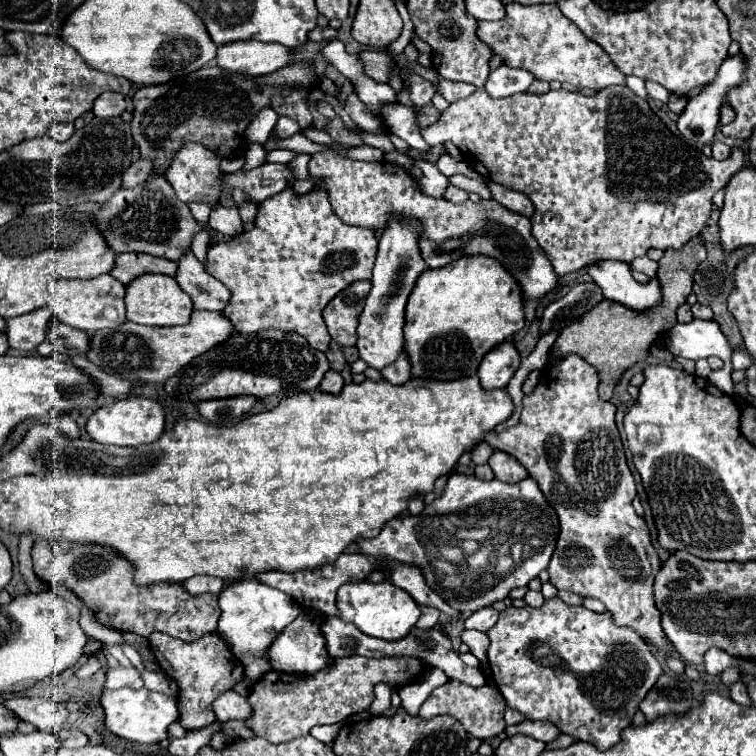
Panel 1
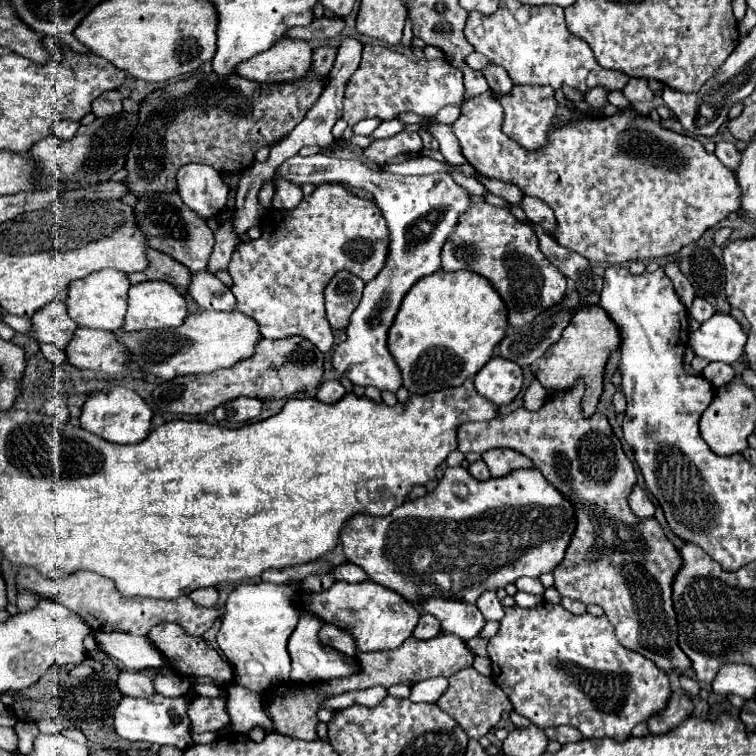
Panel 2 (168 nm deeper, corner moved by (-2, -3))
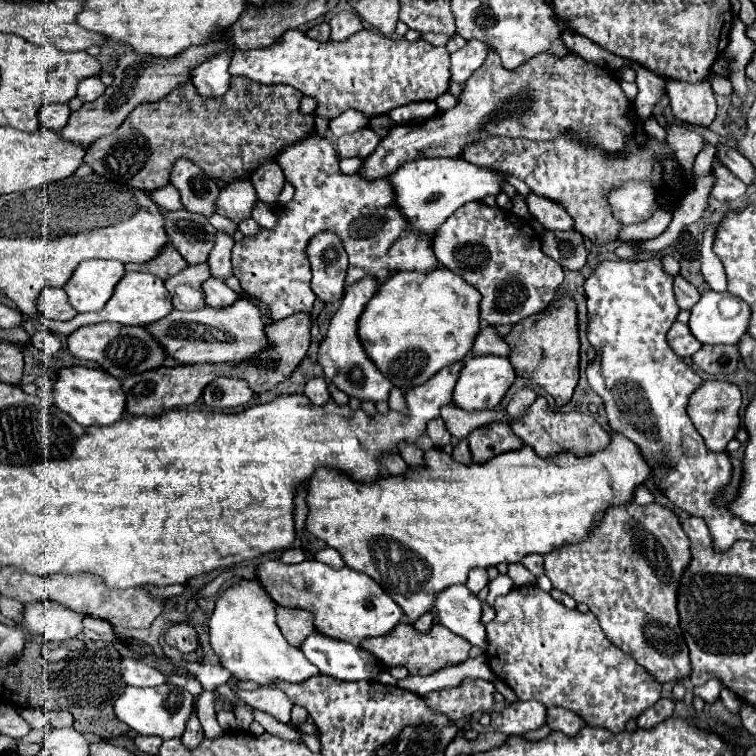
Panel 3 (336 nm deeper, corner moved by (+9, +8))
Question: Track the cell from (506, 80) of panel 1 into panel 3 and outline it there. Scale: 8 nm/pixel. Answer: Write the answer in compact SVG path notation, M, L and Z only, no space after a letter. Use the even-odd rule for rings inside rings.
M466 41L466 45L450 55L450 73L454 83L466 83L470 75L484 63L488 47L482 41Z

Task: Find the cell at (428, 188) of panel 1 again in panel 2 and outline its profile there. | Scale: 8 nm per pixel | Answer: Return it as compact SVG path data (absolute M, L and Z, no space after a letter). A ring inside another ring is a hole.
M321 154L309 158L293 156L291 160L285 160L279 166L277 176L291 180L297 186L345 184L371 192L389 228L387 262L381 272L371 282L367 282L363 298L351 314L351 322L345 330L347 340L341 342L333 352L333 366L353 384L377 386L379 390L397 392L401 386L401 370L387 348L389 328L393 326L399 306L411 286L423 276L429 276L429 272L433 274L439 270L439 252L443 240L447 240L449 232L455 228L459 214L471 206L469 194L445 172L429 176L397 176L379 168L371 168L357 160L337 160Z

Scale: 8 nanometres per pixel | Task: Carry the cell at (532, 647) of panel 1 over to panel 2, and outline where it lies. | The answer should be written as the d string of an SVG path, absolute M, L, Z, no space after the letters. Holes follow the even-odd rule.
M541 602L533 608L505 608L501 628L489 640L487 652L493 668L491 678L507 694L517 714L531 720L531 724L535 724L537 728L569 724L577 728L587 740L627 740L635 724L645 722L647 716L663 708L671 692L667 674L659 670L655 662L619 644L607 616L577 616L567 612L561 604Z

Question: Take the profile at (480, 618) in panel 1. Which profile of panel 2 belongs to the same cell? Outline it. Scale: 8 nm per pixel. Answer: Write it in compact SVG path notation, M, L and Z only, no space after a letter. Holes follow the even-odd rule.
M485 592L477 600L477 608L481 610L481 614L483 614L485 620L495 620L495 622L503 620L503 606L501 606L499 598L495 596L495 592Z

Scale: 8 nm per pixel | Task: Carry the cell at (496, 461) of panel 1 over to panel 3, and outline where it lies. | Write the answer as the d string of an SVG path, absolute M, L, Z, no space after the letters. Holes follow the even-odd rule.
M492 421L484 427L474 429L468 435L468 443L474 463L484 463L500 453L516 451L524 445L522 439L514 435L510 423L506 421Z

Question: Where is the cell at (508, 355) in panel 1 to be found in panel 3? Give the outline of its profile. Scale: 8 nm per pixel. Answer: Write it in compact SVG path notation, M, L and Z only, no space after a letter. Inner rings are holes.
M470 357L460 371L452 401L464 411L494 409L514 379L516 373L506 357Z

